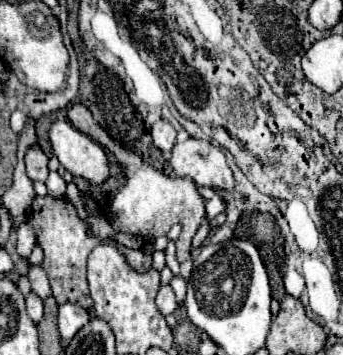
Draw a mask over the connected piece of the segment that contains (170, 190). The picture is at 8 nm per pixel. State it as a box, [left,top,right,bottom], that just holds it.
[107,146,205,260]

